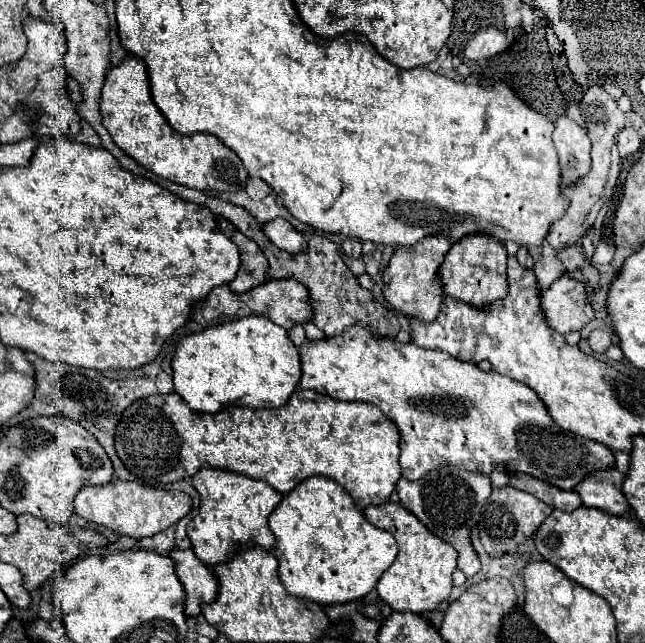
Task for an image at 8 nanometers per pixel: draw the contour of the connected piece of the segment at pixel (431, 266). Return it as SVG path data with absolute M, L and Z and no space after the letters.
M428 237L428 241L420 241L416 249L396 249L384 269L384 299L392 311L406 315L408 319L434 321L438 317L438 309L442 303L440 281L436 281L438 267L448 253L450 245L444 237Z

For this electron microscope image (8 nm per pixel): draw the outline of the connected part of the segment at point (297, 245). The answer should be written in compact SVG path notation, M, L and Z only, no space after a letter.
M272 219L266 225L262 225L262 231L266 233L266 237L282 251L286 253L302 253L308 249L306 239L284 219Z

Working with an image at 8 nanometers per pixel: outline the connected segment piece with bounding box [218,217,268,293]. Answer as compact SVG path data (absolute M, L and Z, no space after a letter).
M218 217L218 225L220 231L230 237L238 249L240 249L240 257L242 257L242 265L240 271L236 275L236 279L230 283L230 289L234 293L246 293L262 283L266 283L266 271L268 271L268 259L264 257L264 253L260 251L260 247L244 237L230 221L226 221L224 217Z

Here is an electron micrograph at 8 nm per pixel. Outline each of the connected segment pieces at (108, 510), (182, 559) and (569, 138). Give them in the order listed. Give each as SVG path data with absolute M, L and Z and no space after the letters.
M110 481L110 485L100 487L84 487L74 499L76 513L96 525L108 527L118 535L144 539L152 537L168 527L176 525L182 517L186 517L192 509L192 499L182 491L168 491L152 487L141 481Z
M174 549L170 551L170 557L176 561L176 575L186 589L186 615L196 617L200 615L202 605L212 603L218 597L218 579L190 549Z
M558 117L554 121L552 141L556 145L560 167L562 167L562 183L568 185L582 177L590 169L590 139L586 129L576 125L568 117Z

